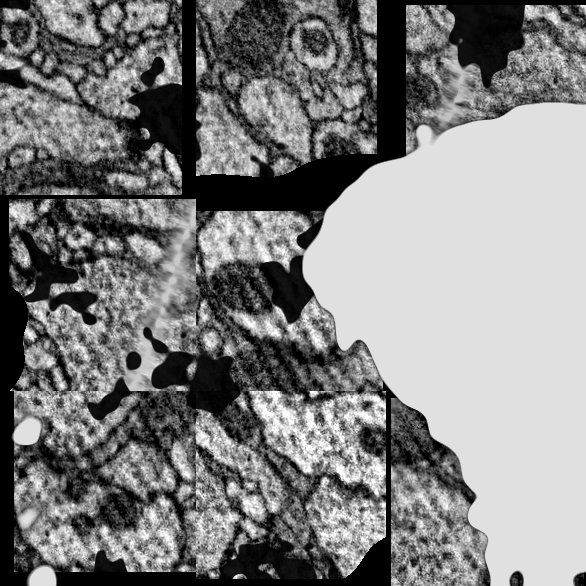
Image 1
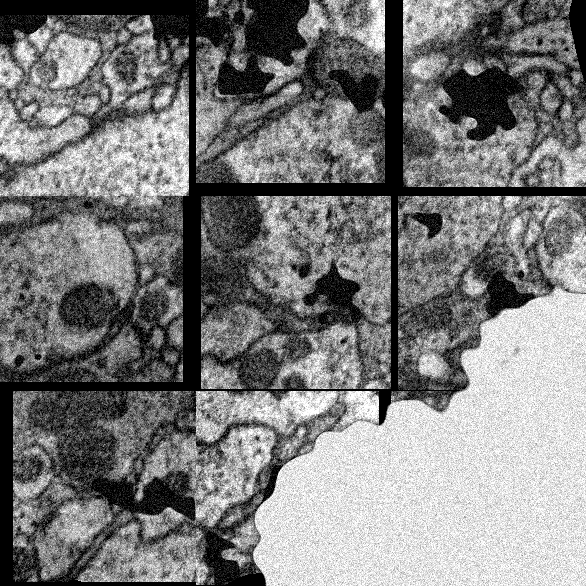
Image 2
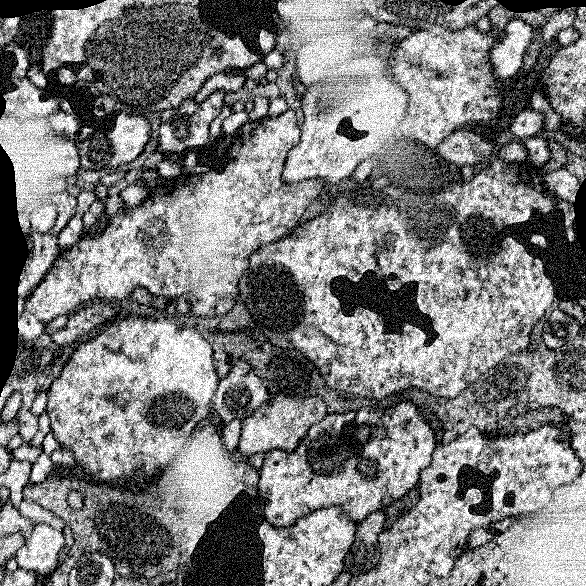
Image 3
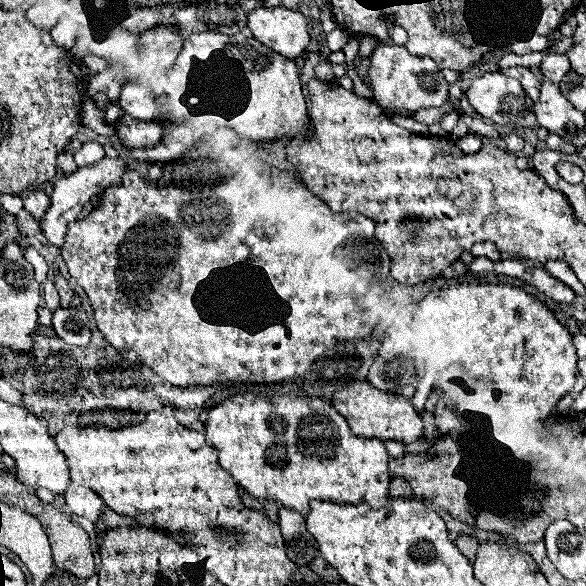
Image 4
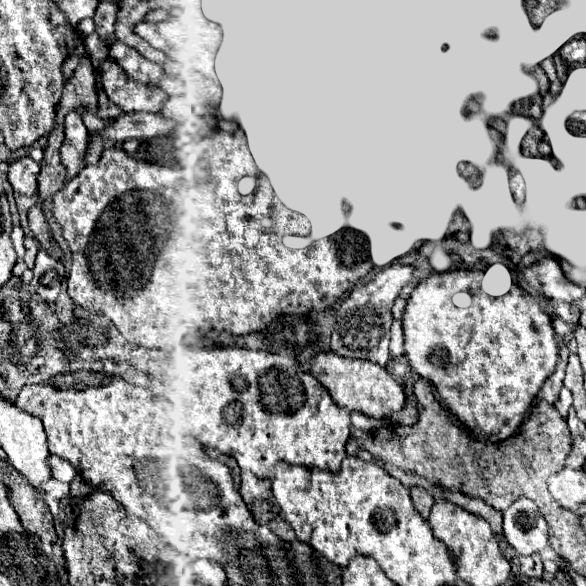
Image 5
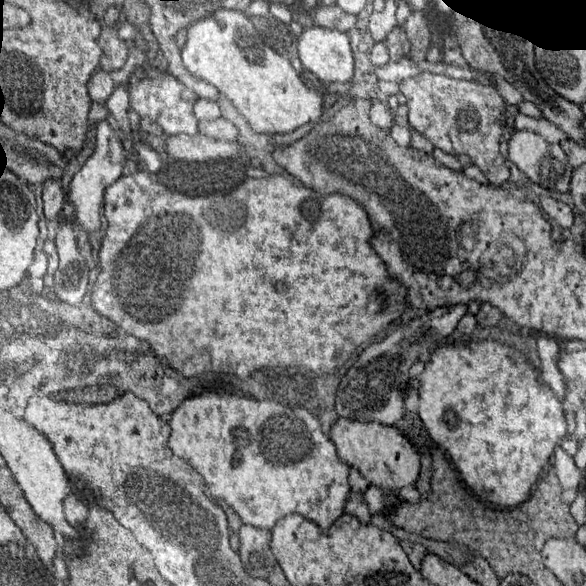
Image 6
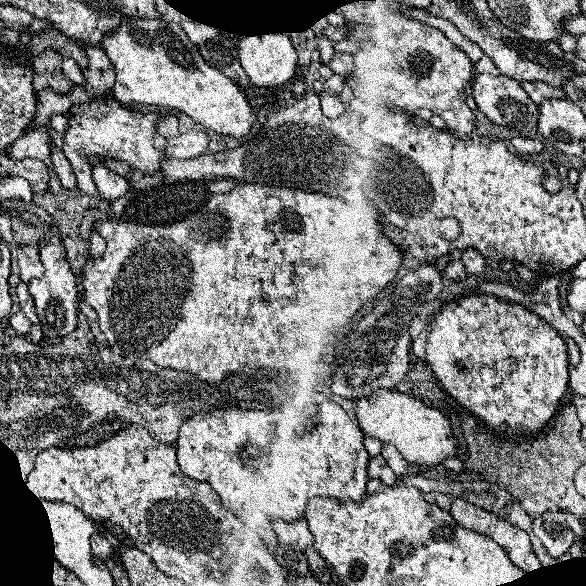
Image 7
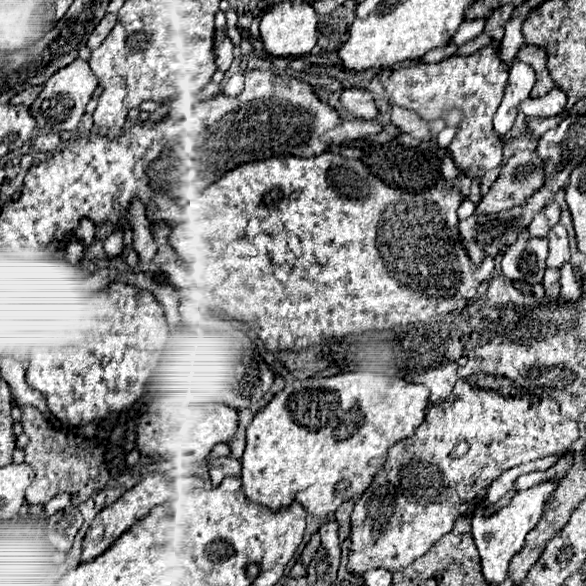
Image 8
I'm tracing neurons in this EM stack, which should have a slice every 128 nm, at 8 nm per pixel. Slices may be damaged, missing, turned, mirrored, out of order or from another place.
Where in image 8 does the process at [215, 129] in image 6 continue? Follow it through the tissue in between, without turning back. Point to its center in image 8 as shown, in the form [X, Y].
[358, 102]

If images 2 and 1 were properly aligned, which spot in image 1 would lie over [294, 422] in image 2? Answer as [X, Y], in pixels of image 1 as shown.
[62, 563]

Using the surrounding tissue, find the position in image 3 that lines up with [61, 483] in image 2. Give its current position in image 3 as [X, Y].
[129, 581]

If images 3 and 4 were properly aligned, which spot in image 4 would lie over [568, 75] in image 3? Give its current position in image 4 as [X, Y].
[52, 78]

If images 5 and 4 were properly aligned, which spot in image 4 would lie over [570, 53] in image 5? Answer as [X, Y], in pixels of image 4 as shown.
[565, 63]

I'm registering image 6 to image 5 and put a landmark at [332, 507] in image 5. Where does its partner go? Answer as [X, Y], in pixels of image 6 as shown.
[327, 560]

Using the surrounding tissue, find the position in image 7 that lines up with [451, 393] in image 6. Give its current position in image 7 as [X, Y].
[453, 343]

